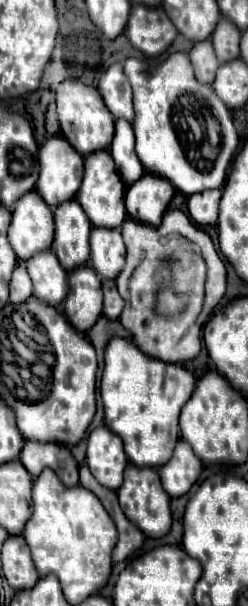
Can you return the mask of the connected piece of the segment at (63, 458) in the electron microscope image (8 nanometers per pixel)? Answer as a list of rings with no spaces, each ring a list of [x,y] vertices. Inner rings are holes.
[[[26,440],[20,452],[20,460],[34,478],[44,468],[52,468],[64,486],[78,484],[78,462],[64,444]]]

